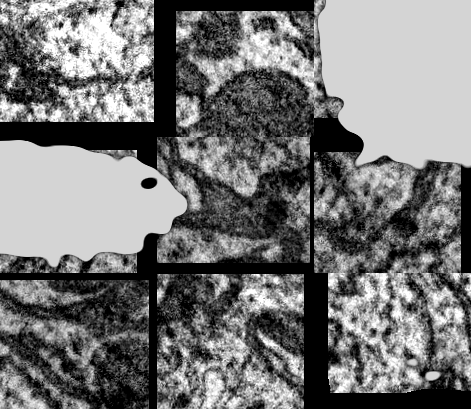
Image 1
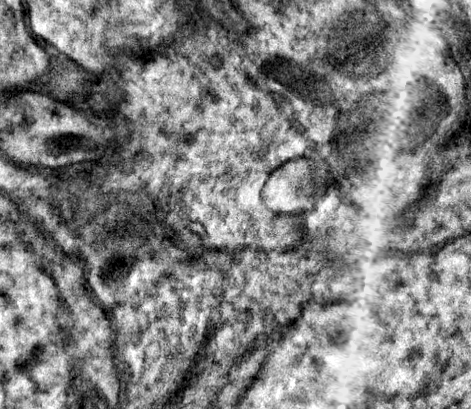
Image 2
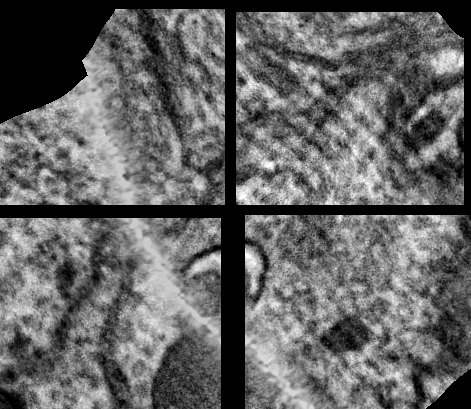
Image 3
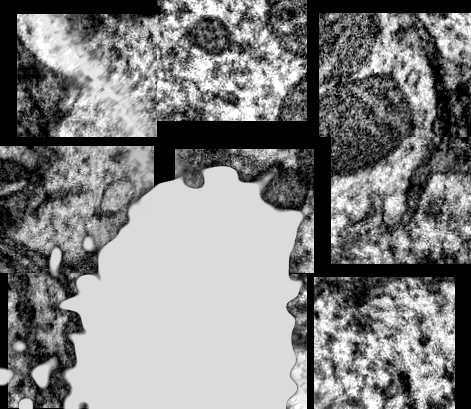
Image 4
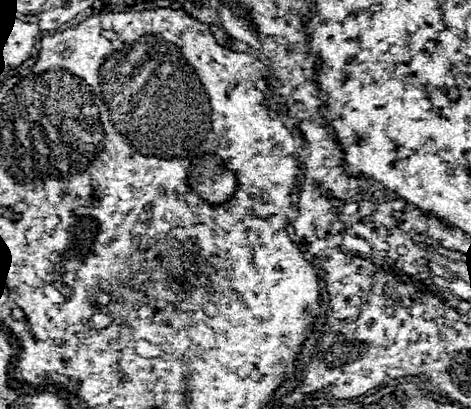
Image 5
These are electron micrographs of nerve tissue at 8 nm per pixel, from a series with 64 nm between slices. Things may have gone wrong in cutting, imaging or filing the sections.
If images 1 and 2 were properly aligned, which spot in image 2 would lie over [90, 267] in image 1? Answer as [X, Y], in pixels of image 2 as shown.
[238, 408]

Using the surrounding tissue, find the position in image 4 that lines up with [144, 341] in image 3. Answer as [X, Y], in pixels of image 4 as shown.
[366, 195]

